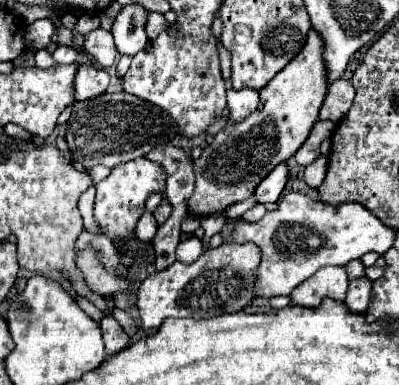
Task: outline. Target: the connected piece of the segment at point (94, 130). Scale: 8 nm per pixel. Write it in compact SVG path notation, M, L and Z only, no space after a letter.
M105 92L93 100L73 104L73 112L67 122L65 140L69 144L73 158L81 162L85 170L89 170L95 164L113 168L133 158L141 158L153 146L171 142L175 136L177 136L177 126L161 108L127 92L117 92L117 94Z

